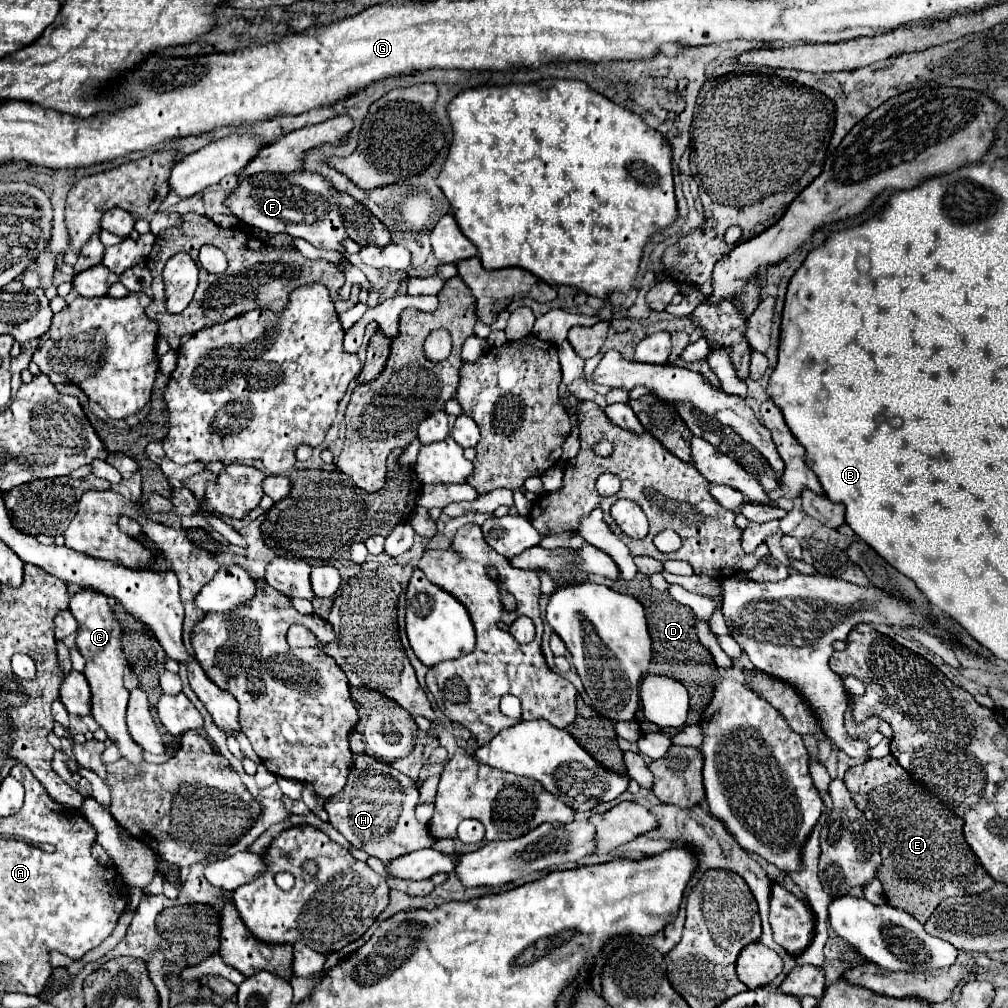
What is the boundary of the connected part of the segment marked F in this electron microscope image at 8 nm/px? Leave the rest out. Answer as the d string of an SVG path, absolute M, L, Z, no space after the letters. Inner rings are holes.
M262 172L250 178L240 178L236 190L224 200L224 206L230 208L242 224L254 226L268 234L288 234L292 238L302 238L316 248L340 250L340 242L346 236L340 210L334 204L332 184L322 176L310 172L290 172L274 174Z

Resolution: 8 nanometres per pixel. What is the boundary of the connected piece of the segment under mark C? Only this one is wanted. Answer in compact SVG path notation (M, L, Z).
M84 588L70 598L70 612L74 614L74 618L78 622L76 646L86 660L84 676L86 676L86 680L90 684L90 692L92 692L90 716L104 728L108 738L116 744L116 748L120 750L120 754L126 760L130 760L134 764L142 764L142 748L130 738L128 728L126 728L126 718L124 718L126 704L128 704L128 690L122 684L122 674L128 664L126 664L122 644L120 644L120 634L122 634L120 622L116 620L114 610L108 606L108 598L90 588Z

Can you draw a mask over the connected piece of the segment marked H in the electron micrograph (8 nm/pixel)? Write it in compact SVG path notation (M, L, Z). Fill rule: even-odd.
M354 766L348 784L336 796L330 796L324 802L324 810L330 816L330 824L354 846L370 856L380 858L384 864L396 860L398 856L410 854L420 848L434 846L434 836L430 836L428 826L418 822L414 810L418 806L418 792L416 790L402 790L400 782L392 776L374 776L374 774L360 774Z

